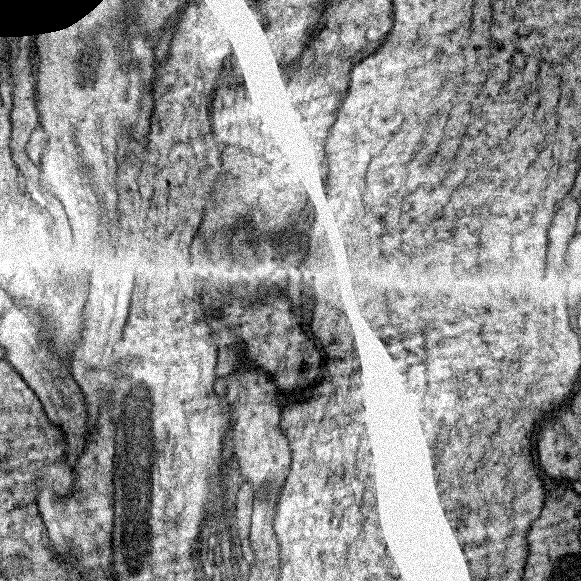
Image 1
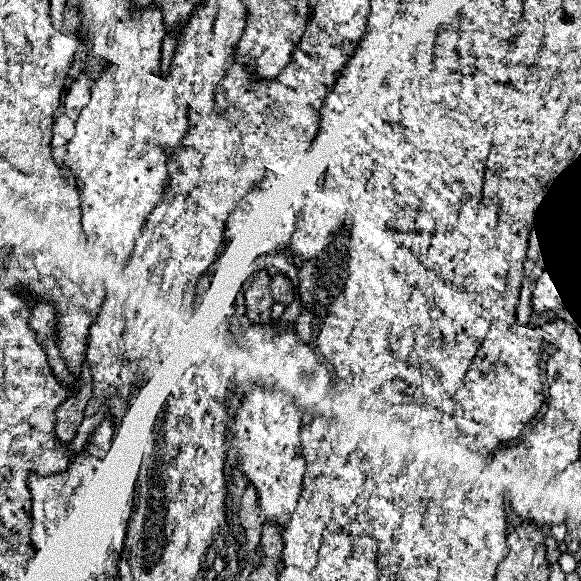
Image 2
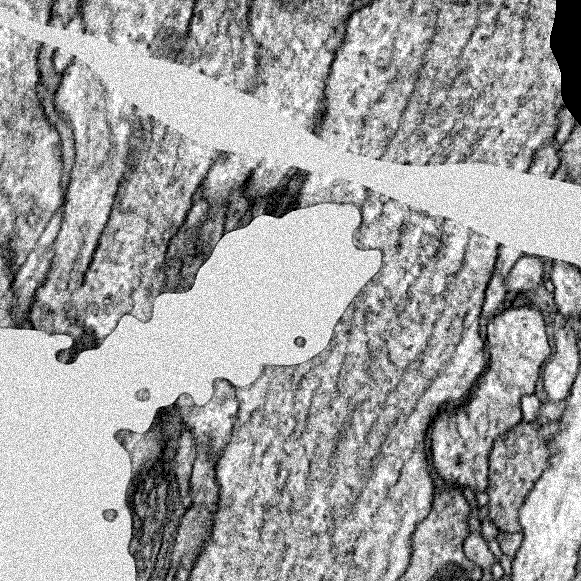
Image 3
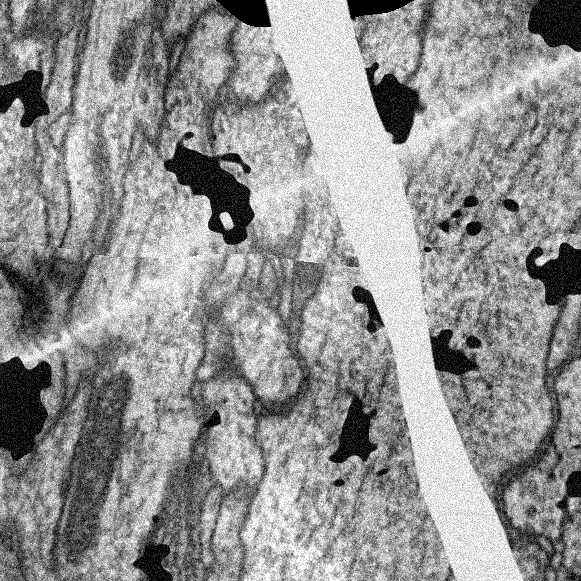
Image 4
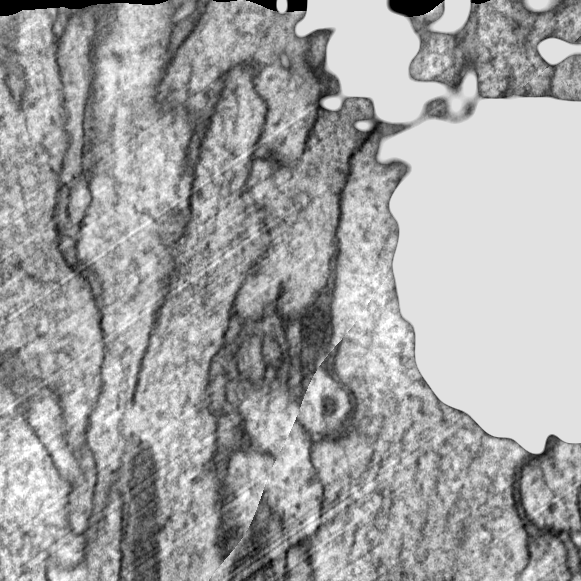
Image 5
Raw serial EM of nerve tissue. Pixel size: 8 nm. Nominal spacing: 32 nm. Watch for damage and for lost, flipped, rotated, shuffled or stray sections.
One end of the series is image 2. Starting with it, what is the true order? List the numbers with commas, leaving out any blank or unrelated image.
2, 5, 3, 1, 4

